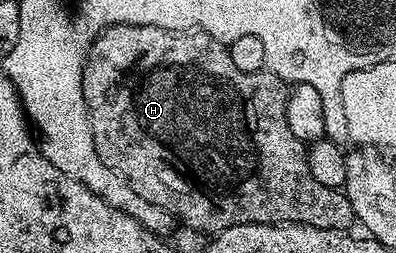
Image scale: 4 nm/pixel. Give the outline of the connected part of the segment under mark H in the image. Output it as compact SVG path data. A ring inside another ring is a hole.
M116 24L106 27L95 35L88 51L87 64L83 72L83 98L87 101L87 117L91 119L91 131L95 137L97 156L109 169L123 177L149 204L157 204L175 215L180 223L195 230L218 232L230 226L241 226L244 222L304 222L326 230L346 231L350 222L356 221L351 202L342 189L326 186L313 176L307 159L308 147L289 128L286 116L289 90L282 78L270 72L246 74L233 64L230 49L211 34L166 30L156 26L134 26Z

